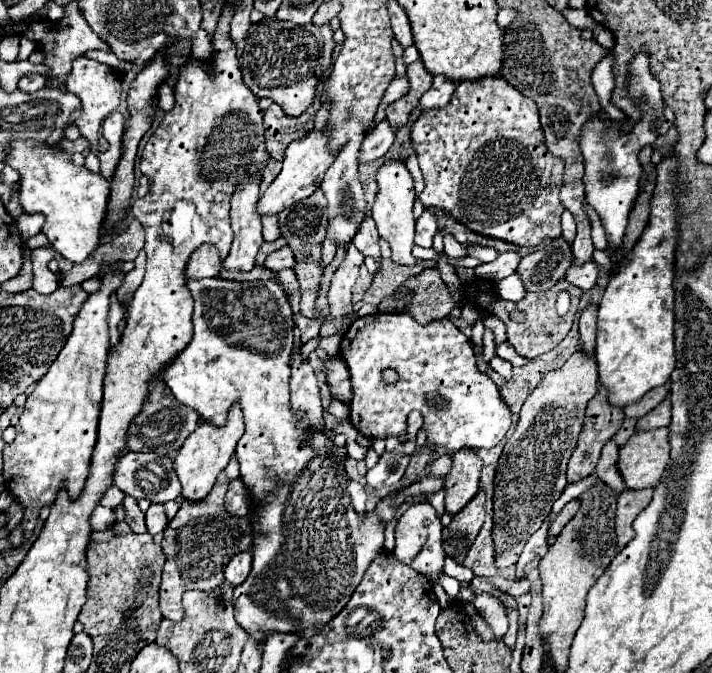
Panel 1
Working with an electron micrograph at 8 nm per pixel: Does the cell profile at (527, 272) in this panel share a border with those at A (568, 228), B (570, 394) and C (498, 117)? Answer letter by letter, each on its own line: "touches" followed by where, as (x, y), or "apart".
A: touches (565, 240)
B: apart
C: touches (548, 240)

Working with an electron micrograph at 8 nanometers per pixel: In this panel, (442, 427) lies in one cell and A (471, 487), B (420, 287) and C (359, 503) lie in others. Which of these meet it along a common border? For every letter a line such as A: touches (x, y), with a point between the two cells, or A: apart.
A: touches (464, 447)
B: touches (419, 322)
C: apart

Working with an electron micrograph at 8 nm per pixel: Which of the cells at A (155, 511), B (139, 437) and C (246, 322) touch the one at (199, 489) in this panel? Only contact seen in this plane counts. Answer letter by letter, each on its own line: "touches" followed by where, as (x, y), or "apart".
A: apart
B: touches (187, 438)
C: touches (226, 422)

